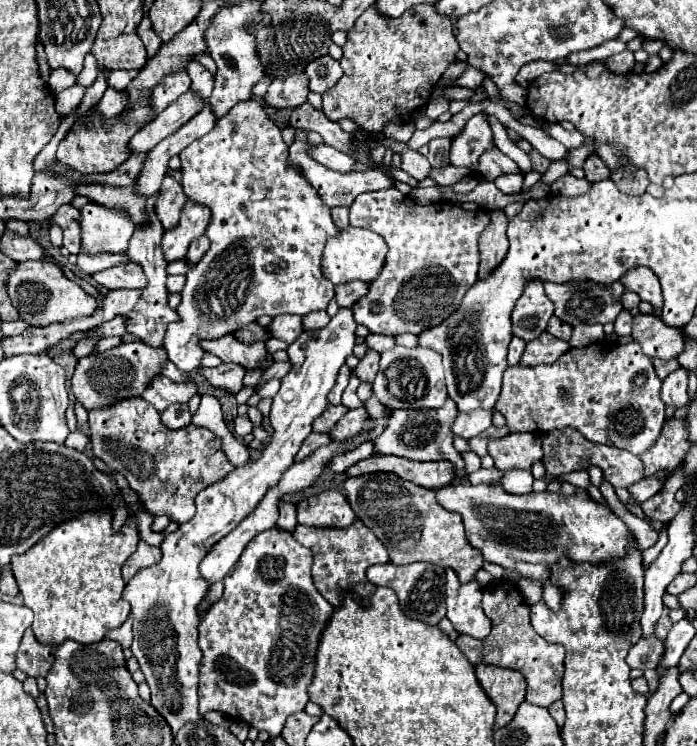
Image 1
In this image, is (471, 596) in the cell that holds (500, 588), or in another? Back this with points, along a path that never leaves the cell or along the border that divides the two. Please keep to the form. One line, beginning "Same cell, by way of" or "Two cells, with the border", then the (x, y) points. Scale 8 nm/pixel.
Two cells, with the border (460, 636), (469, 636), (483, 640), (491, 632), (492, 621), (482, 609), (483, 588)

